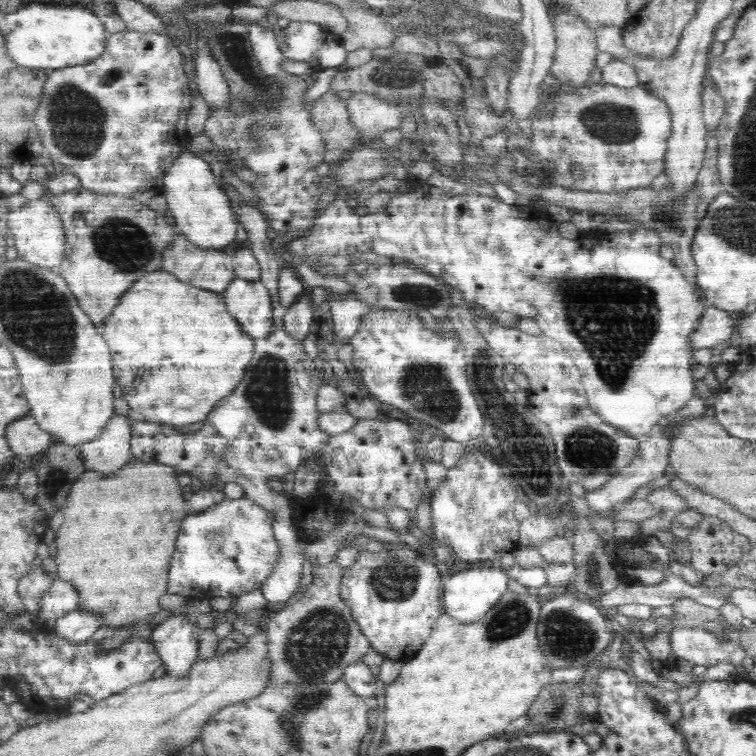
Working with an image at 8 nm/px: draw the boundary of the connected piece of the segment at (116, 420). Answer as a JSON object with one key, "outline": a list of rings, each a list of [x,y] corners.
{"outline":[[[132,412],[126,416],[115,413],[97,438],[79,446],[87,470],[112,474],[133,459],[131,422],[135,421],[134,416],[137,417]]]}

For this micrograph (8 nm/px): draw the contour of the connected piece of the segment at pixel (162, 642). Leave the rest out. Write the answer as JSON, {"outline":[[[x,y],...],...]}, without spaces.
{"outline":[[[183,612],[171,616],[152,630],[149,643],[159,656],[159,663],[165,666],[168,675],[185,677],[196,662],[200,629],[188,621]]]}

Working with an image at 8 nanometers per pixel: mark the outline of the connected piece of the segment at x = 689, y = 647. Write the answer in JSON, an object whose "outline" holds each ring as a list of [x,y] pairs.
{"outline":[[[674,627],[670,630],[672,652],[693,665],[712,668],[718,662],[729,662],[735,666],[735,673],[748,674],[742,667],[747,652],[738,644],[728,640],[722,643],[718,637],[700,627]]]}

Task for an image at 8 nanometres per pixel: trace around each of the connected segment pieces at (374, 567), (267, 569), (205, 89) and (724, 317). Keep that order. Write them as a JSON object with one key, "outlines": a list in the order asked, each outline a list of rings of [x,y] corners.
{"outlines":[[[[405,543],[390,544],[390,548],[377,553],[360,552],[354,564],[341,578],[340,596],[350,607],[352,617],[360,625],[370,646],[384,659],[406,660],[412,658],[430,636],[434,622],[440,618],[440,599],[443,577],[436,565],[423,558],[416,549]]],[[[247,497],[226,499],[201,513],[188,513],[182,519],[175,542],[167,592],[189,600],[210,600],[214,596],[236,599],[259,588],[274,572],[280,554],[273,535],[274,519],[276,514],[264,510]]],[[[209,46],[200,50],[195,58],[194,79],[198,92],[208,103],[210,112],[229,103],[231,94],[224,78],[221,66],[212,56]]],[[[709,305],[691,336],[691,348],[712,348],[721,342],[732,342],[736,334],[736,315]]]]}

